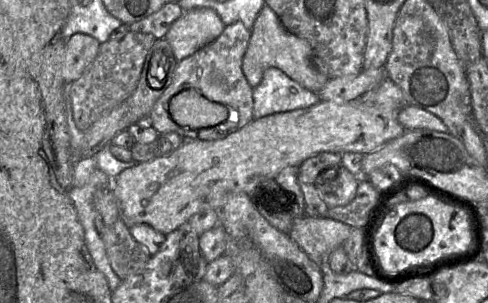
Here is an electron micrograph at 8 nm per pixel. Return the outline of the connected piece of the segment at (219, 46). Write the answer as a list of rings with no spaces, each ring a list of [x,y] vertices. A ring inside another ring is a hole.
[[[242,22],[225,26],[220,36],[212,43],[200,48],[191,56],[178,62],[172,84],[155,103],[149,116],[149,123],[160,133],[175,132],[185,140],[217,140],[225,138],[232,131],[249,124],[253,118],[254,88],[248,83],[242,69],[243,57],[251,38],[251,30]],[[186,89],[195,89],[207,99],[221,103],[229,109],[229,120],[218,125],[192,129],[180,126],[170,112],[171,99]]]

